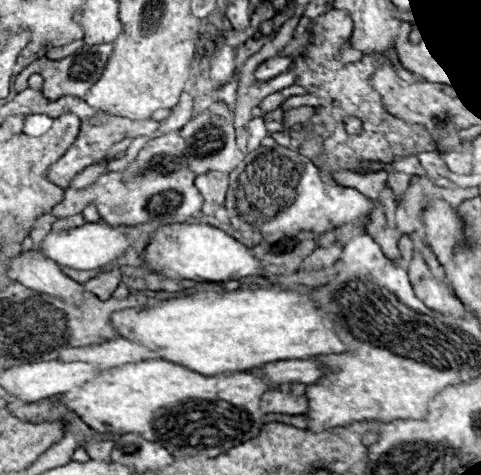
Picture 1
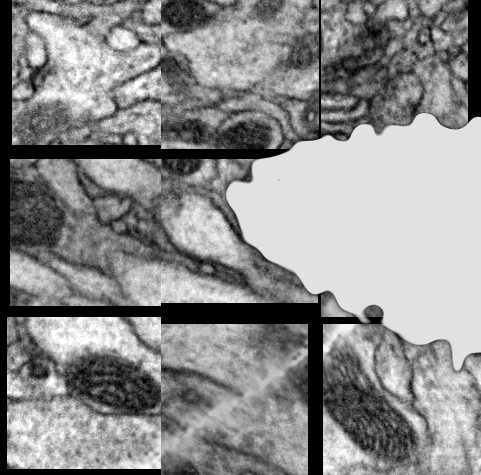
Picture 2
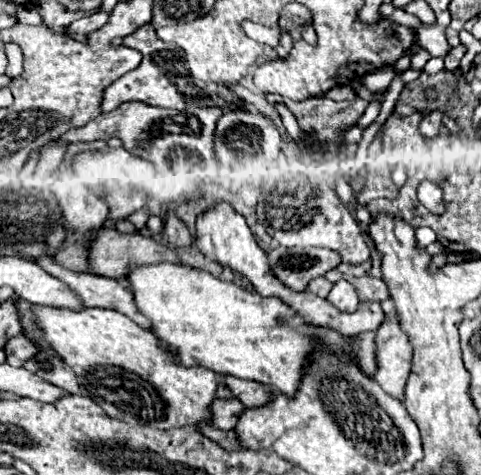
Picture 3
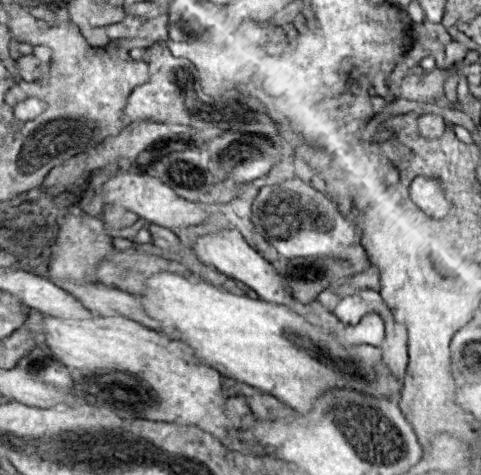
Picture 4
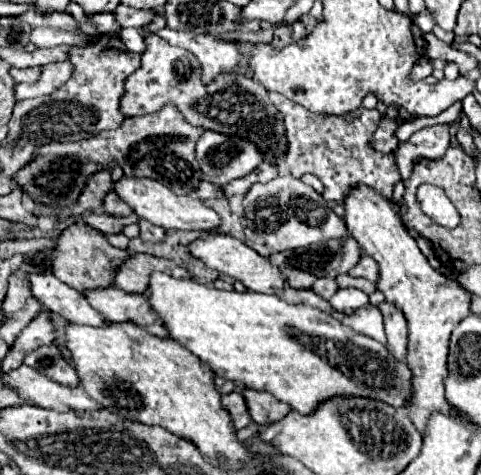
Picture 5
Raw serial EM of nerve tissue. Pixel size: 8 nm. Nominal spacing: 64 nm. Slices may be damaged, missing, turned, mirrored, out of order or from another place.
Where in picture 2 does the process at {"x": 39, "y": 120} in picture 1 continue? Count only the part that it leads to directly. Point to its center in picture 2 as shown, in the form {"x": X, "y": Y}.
{"x": 120, "y": 38}

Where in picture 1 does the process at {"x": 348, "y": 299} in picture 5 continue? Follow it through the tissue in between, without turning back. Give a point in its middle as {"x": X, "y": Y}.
{"x": 402, "y": 353}

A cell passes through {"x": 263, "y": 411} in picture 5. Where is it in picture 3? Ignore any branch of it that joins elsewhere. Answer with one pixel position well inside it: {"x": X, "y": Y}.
{"x": 255, "y": 396}

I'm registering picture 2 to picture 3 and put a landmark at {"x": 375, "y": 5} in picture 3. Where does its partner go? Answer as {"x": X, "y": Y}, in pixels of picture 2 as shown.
{"x": 362, "y": 3}

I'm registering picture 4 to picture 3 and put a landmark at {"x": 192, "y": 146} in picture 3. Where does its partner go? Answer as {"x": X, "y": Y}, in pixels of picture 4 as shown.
{"x": 194, "y": 161}

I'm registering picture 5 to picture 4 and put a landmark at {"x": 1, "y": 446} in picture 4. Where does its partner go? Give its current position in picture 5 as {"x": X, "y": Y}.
{"x": 4, "y": 447}

